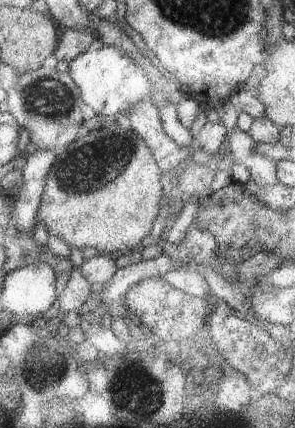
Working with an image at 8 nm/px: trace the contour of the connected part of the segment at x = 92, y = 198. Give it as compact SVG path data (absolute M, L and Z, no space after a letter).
M119 125L113 129L111 127L111 135L117 135L117 137L123 137L127 135L129 141L133 143L133 155L131 155L131 161L127 167L123 167L121 175L107 183L103 189L99 191L87 191L87 193L77 193L77 195L65 195L63 191L55 191L55 183L53 187L49 185L47 181L47 189L45 189L45 195L43 195L43 205L39 209L39 219L47 225L49 233L51 235L57 235L61 239L65 239L71 247L77 247L77 249L83 249L83 247L95 247L95 249L101 249L101 251L107 251L107 253L115 253L115 251L131 251L135 249L151 231L153 231L153 221L159 217L161 213L161 199L163 199L163 183L161 183L161 177L163 177L163 171L159 169L151 149L147 147L147 143L141 139L133 129L119 129Z

